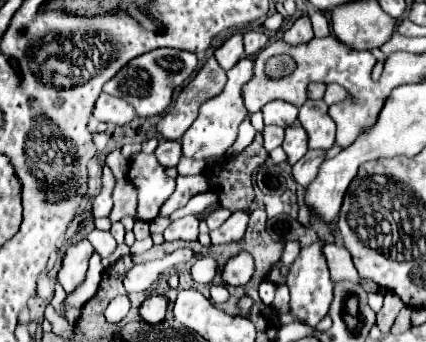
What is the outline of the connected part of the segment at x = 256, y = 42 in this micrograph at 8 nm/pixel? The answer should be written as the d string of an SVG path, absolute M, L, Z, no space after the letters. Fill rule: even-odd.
M250 30L244 34L244 48L246 48L246 56L254 56L258 50L262 50L268 44L268 36L264 32L256 32Z

